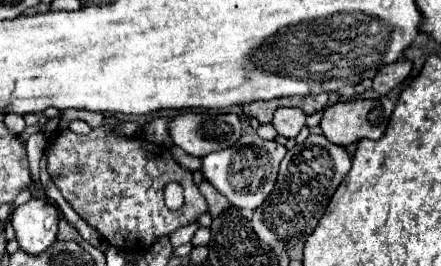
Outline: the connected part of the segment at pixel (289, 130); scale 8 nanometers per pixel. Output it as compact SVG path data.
M278 107L274 111L272 125L278 135L286 139L294 139L300 133L300 129L306 125L306 115L302 113L302 109L296 107Z

